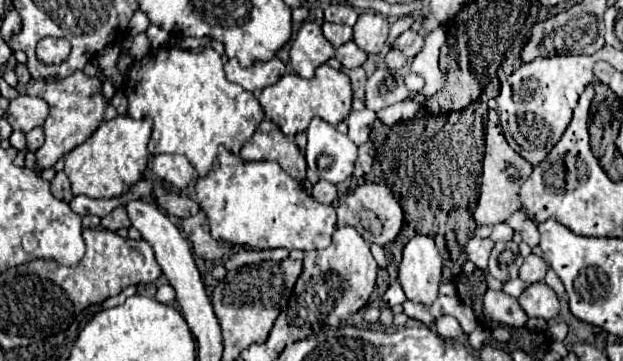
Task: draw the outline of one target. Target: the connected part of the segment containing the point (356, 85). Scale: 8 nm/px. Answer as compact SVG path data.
M341 68L341 72L349 76L351 86L353 86L353 94L355 94L357 98L363 100L363 98L365 98L365 80L367 80L365 70L363 70L363 68L353 68L353 70L349 70L349 68Z

